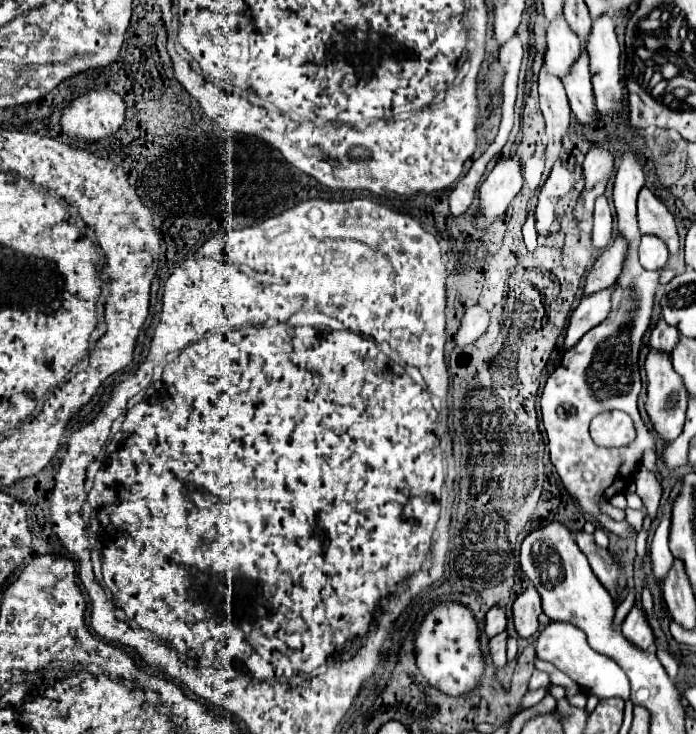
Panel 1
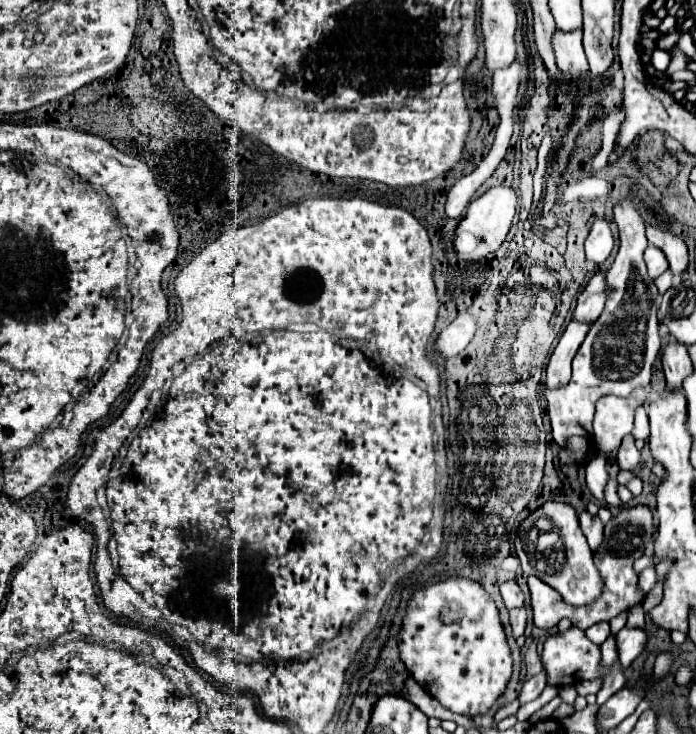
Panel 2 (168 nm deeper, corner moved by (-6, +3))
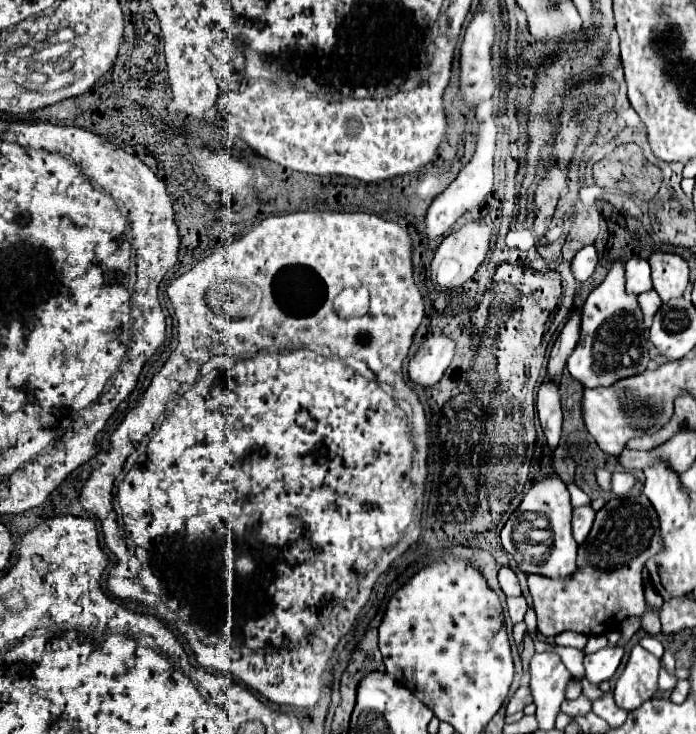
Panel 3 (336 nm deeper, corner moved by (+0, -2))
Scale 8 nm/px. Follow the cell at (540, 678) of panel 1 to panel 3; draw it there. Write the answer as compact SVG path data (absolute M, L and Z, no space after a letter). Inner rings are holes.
M521 685L521 687L515 691L515 695L509 699L509 703L507 703L507 715L513 715L513 713L521 711L521 709L523 709L525 705L529 705L529 703L533 703L531 691L529 691L527 685Z

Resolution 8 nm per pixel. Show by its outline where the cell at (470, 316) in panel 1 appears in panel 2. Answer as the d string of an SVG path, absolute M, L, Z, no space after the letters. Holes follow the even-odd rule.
M463 312L459 314L437 338L435 342L435 350L443 356L443 358L451 358L457 356L461 350L467 348L467 344L473 340L477 330L477 320L473 314Z

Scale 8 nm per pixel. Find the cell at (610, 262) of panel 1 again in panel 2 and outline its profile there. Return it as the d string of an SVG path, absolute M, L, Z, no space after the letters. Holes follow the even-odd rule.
M599 270L589 280L589 284L581 292L581 296L577 298L577 308L573 312L573 320L595 322L605 308L605 294L607 292L609 292L609 286L607 286L607 280L605 280L605 272Z

